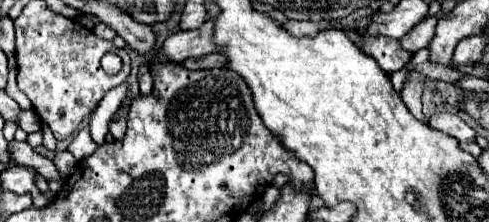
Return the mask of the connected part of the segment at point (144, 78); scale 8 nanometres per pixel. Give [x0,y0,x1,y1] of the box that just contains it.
[139,63,153,95]

